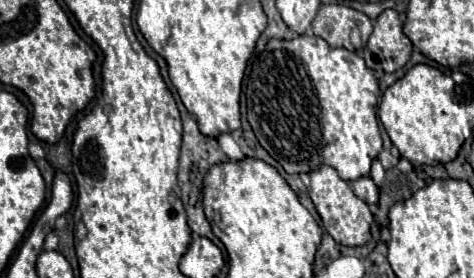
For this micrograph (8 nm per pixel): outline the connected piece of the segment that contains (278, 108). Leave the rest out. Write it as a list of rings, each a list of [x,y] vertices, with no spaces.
[[[307,32],[293,40],[269,40],[265,50],[253,60],[247,76],[247,120],[259,144],[289,174],[313,172],[321,164],[333,166],[339,176],[353,182],[369,174],[371,162],[381,152],[381,134],[377,126],[379,82],[365,60],[347,48],[333,48],[323,38]]]

